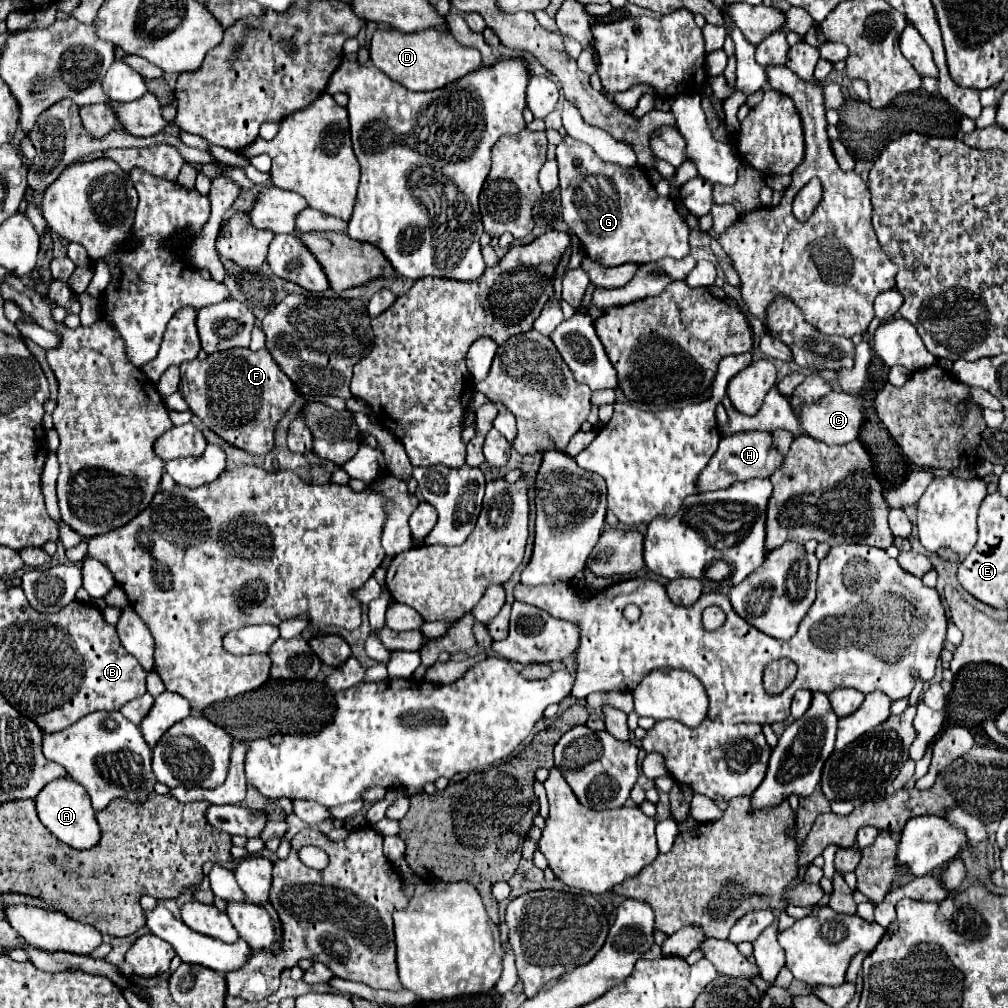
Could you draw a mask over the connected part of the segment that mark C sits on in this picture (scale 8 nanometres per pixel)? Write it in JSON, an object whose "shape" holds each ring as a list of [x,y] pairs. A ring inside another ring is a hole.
{"shape":[[[836,390],[824,404],[808,404],[796,420],[806,436],[826,444],[844,444],[860,434],[862,406],[860,400]]]}

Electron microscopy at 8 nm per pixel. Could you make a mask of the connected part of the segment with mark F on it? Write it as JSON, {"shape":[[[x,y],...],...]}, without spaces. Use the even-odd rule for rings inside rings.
{"shape":[[[234,348],[226,352],[210,354],[204,360],[192,360],[184,362],[180,366],[180,388],[178,392],[188,402],[190,410],[218,436],[222,436],[226,442],[252,452],[252,454],[266,454],[274,444],[274,428],[288,410],[288,406],[296,398],[296,388],[288,380],[288,376],[278,368],[278,364],[272,360],[268,350],[250,352],[248,348]]]}

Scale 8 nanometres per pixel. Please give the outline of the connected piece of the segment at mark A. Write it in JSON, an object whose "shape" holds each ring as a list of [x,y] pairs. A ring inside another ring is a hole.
{"shape":[[[58,778],[50,784],[46,784],[40,794],[34,798],[36,808],[38,808],[38,818],[40,822],[64,844],[84,850],[84,848],[92,848],[98,844],[100,840],[100,828],[96,822],[96,812],[90,806],[90,798],[86,794],[86,790],[76,784],[72,778]]]}

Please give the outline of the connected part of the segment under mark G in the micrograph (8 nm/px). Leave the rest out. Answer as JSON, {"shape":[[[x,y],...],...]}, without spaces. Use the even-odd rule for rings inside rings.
{"shape":[[[570,136],[556,148],[560,170],[562,216],[578,236],[586,256],[604,264],[620,266],[626,262],[656,262],[660,258],[684,258],[690,250],[688,224],[678,216],[672,198],[660,196],[648,182],[642,168],[624,168],[604,162],[596,152]]]}

